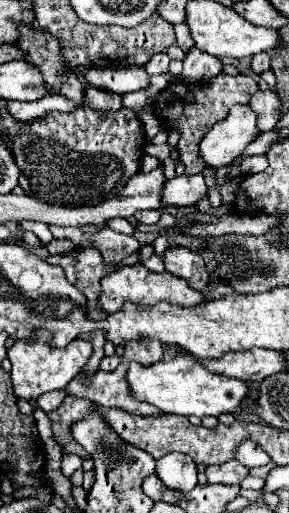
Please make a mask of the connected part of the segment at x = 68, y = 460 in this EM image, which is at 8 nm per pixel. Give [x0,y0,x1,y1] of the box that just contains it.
[61,454,81,476]

